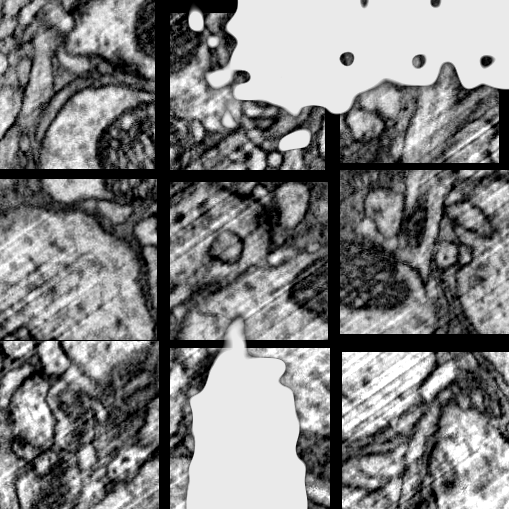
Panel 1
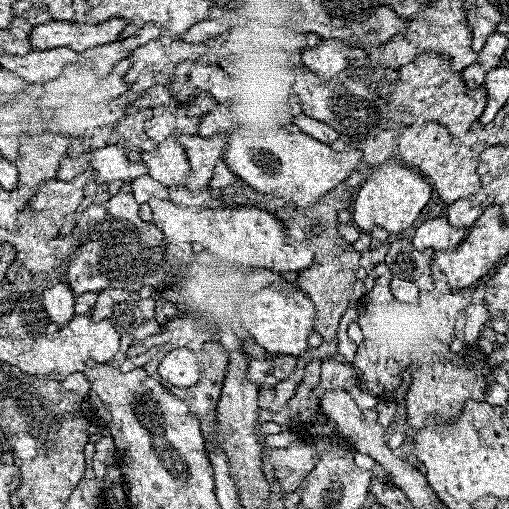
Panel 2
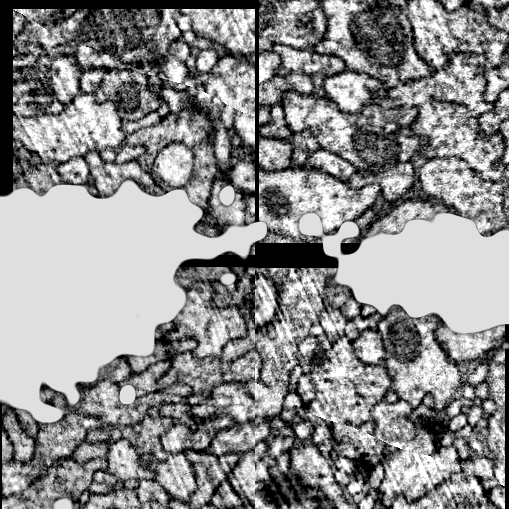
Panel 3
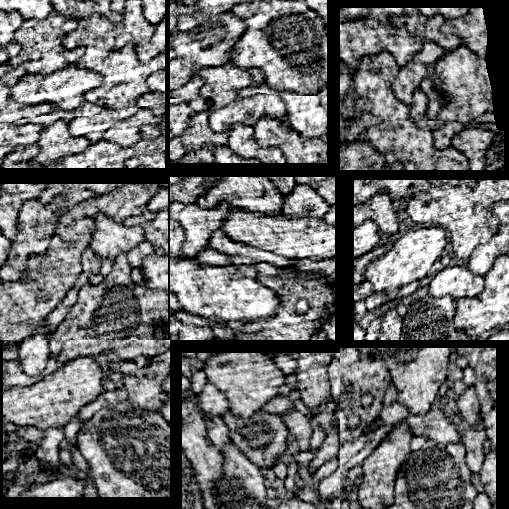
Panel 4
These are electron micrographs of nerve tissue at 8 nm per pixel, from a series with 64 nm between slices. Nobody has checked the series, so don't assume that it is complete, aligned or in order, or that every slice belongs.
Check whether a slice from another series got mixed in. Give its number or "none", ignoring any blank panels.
1

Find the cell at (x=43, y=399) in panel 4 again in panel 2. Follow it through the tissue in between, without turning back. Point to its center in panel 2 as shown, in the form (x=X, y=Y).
(x=62, y=353)

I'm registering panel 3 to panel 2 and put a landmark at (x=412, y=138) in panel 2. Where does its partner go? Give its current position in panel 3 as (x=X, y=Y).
(x=434, y=170)

